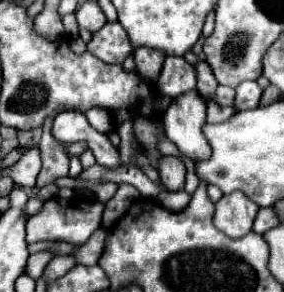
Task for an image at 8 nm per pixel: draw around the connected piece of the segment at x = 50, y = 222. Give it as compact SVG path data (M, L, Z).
M51 198L43 204L43 208L27 218L27 242L39 242L39 240L63 240L69 244L83 244L101 224L103 214L101 202L89 202L89 200L65 200L65 198Z

